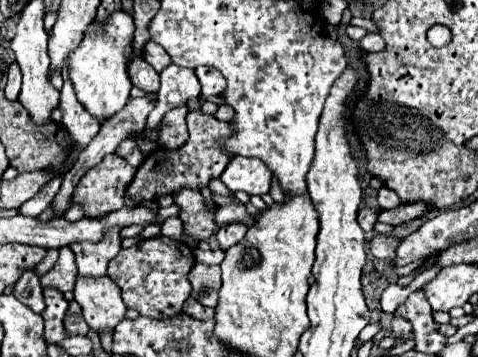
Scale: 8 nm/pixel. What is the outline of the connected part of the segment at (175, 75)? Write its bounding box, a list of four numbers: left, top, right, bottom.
[147,64,201,126]

